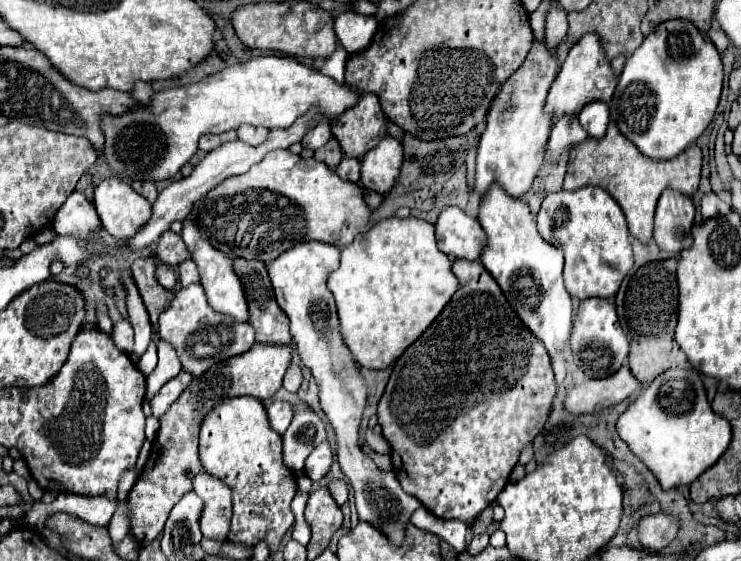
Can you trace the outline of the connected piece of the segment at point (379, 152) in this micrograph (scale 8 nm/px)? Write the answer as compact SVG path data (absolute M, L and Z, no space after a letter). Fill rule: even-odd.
M384 136L376 148L368 150L362 160L360 184L378 194L386 194L400 172L402 166L402 144L394 136Z

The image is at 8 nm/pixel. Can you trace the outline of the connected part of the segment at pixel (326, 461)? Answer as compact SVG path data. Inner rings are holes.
M324 440L320 446L316 446L310 456L306 458L306 466L304 466L304 472L306 476L316 482L320 480L328 470L330 470L330 464L334 460L334 454L332 454L332 446Z

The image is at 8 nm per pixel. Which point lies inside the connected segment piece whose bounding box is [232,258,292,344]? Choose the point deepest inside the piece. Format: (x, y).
(269, 323)

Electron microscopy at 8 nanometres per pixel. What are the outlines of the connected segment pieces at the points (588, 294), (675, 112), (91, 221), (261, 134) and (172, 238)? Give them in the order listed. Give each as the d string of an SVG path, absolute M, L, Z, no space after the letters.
M598 186L548 194L536 216L538 234L564 252L564 284L572 298L612 298L632 268L632 246L618 202Z
M688 20L660 24L626 60L610 102L610 116L618 130L650 160L670 160L684 152L712 122L722 92L722 60L716 46Z
M74 192L62 204L62 208L58 208L52 226L56 234L72 234L82 240L100 226L100 218L94 206L86 200L86 196L82 192Z
M240 126L238 128L238 138L250 146L258 146L266 140L268 136L268 128L262 128L262 126Z
M172 230L162 232L158 244L156 244L156 260L168 266L176 266L182 260L190 258L186 252L186 244L182 242L180 234L174 234Z

